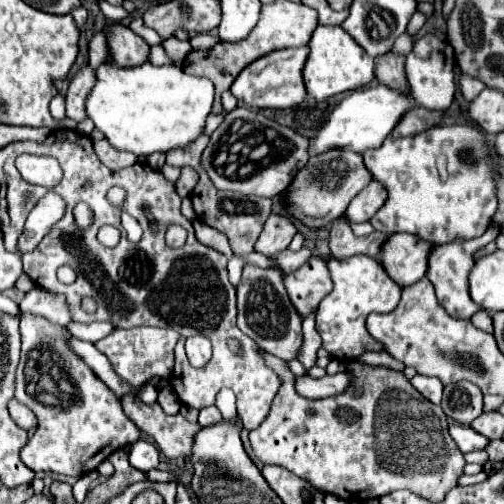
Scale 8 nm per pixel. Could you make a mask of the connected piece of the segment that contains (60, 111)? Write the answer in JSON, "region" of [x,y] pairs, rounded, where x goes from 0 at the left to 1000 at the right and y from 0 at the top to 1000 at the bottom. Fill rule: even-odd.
{"region":[[[115,187],[99,202],[97,216],[101,228],[111,238],[125,238],[131,234],[129,226],[129,194]]]}

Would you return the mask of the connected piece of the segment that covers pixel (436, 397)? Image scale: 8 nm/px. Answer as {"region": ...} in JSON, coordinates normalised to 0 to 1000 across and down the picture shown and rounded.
{"region":[[[819,746],[812,754],[819,762],[823,774],[831,774],[847,794],[855,794],[859,802],[871,802],[875,798],[875,778],[879,778],[879,762],[867,754],[867,750],[847,750],[847,746]]]}

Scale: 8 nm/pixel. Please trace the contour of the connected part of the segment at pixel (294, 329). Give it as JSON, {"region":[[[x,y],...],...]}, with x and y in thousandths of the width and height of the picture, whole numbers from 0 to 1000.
{"region":[[[490,524],[482,532],[478,560],[470,563],[470,611],[474,611],[470,647],[482,663],[502,671],[526,698],[550,710],[562,714],[589,710],[601,683],[601,659],[597,659],[601,631],[593,631],[593,619],[577,603],[554,536]]]}

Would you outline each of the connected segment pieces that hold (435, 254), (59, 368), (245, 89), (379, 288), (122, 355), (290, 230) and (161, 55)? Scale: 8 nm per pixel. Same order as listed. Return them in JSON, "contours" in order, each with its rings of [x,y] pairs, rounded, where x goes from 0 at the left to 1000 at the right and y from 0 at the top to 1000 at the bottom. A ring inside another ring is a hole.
{"contours":[[[[974,444],[954,472],[938,472],[935,480],[891,480],[887,488],[863,488],[863,496],[855,500],[855,520],[851,520],[851,536],[847,536],[847,552],[855,556],[855,563],[863,567],[863,583],[867,595],[879,603],[879,611],[907,631],[935,631],[942,619],[958,615],[958,607],[942,603],[931,587],[931,540],[935,528],[942,524],[938,504],[958,492],[966,480],[974,480],[990,466],[990,450]]],[[[46,623],[42,631],[42,714],[34,730],[30,790],[77,833],[65,869],[42,889],[42,913],[65,937],[109,937],[125,944],[169,944],[216,901],[276,873],[280,853],[248,825],[240,794],[192,750],[153,706],[133,671],[133,647],[105,643],[85,627]]],[[[613,91],[597,95],[562,95],[562,99],[542,99],[498,127],[490,127],[478,147],[466,155],[458,183],[462,190],[482,202],[486,210],[502,214],[581,214],[593,210],[609,194],[609,175],[601,167],[601,131],[613,111]]],[[[704,504],[685,516],[657,512],[653,536],[665,571],[637,595],[629,615],[629,655],[641,671],[641,690],[673,714],[700,714],[728,694],[760,694],[760,687],[752,687],[752,679],[732,667],[724,651],[724,631],[736,619],[784,615],[796,595],[800,571],[772,552],[752,516],[724,504]]],[[[284,647],[284,651],[256,651],[256,655],[240,655],[228,651],[212,671],[196,675],[188,687],[196,698],[204,698],[224,734],[252,754],[264,766],[288,762],[292,754],[300,754],[304,746],[335,746],[347,722],[347,702],[343,690],[355,675],[355,663],[347,663],[347,655],[339,651],[312,651],[312,647]]],[[[538,425],[506,484],[506,496],[518,500],[522,508],[542,508],[542,504],[565,496],[585,464],[589,464],[589,452],[573,429]]],[[[304,91],[300,95],[300,127],[315,127],[315,131],[355,131],[351,123],[339,123],[339,115],[331,111],[331,103],[319,95],[319,91]]]]}

